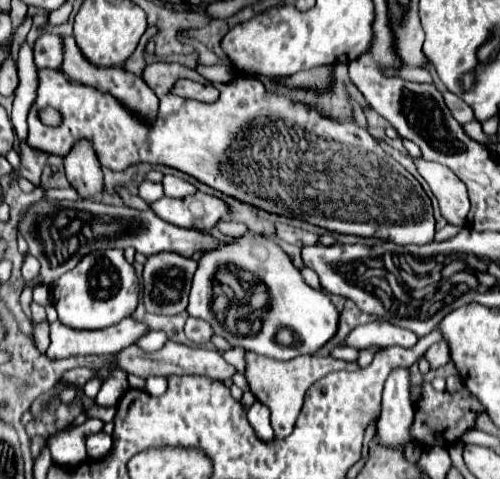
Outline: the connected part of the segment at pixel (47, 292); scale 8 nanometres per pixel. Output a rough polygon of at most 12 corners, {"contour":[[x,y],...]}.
{"contour":[[50,286],[34,288],[34,302],[40,306],[52,304]]}

